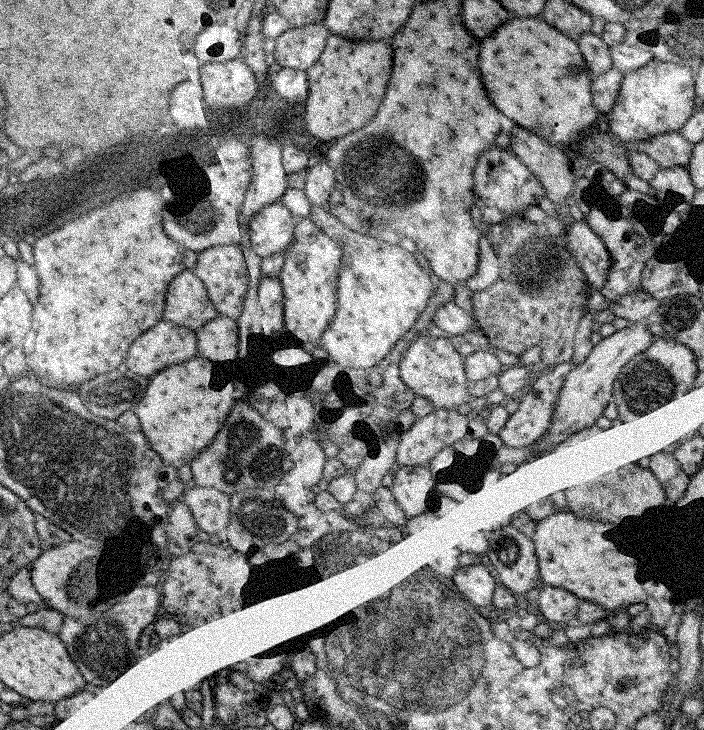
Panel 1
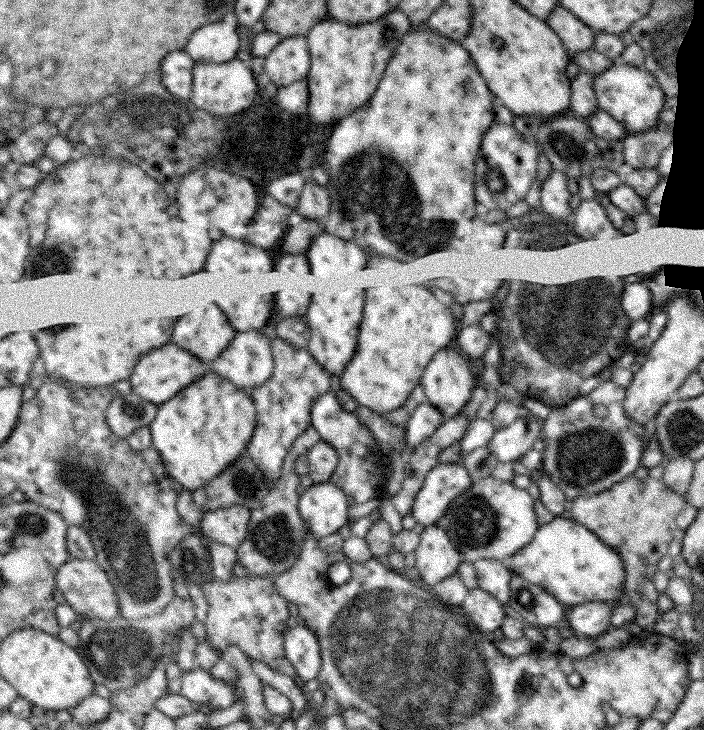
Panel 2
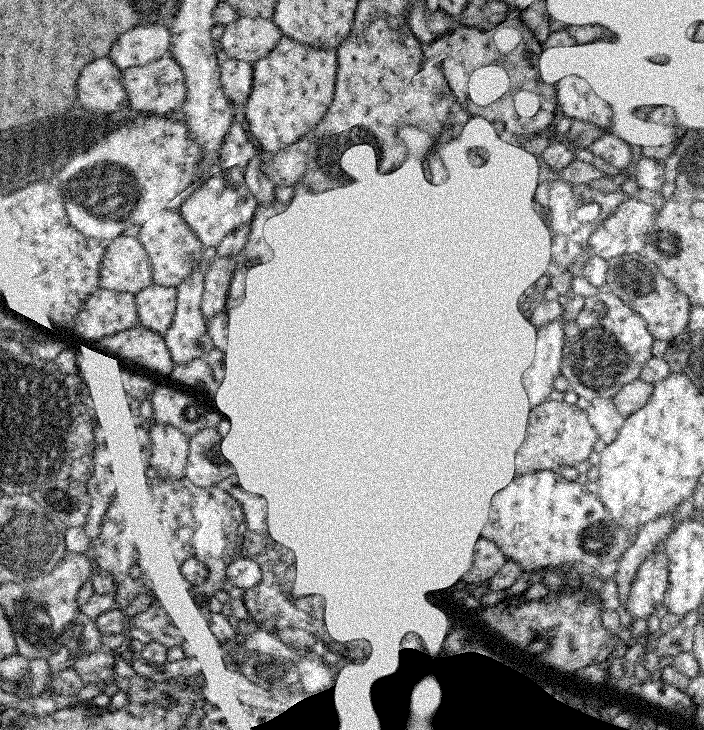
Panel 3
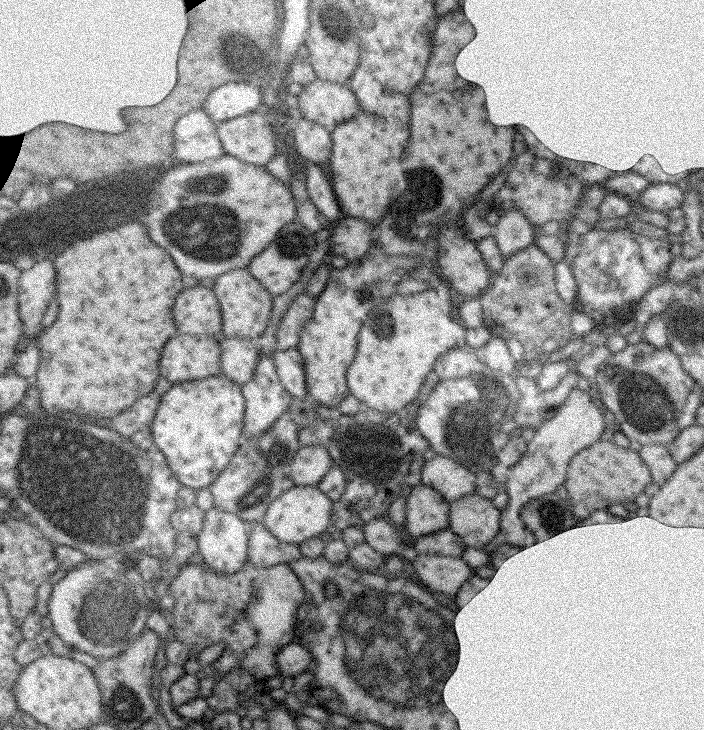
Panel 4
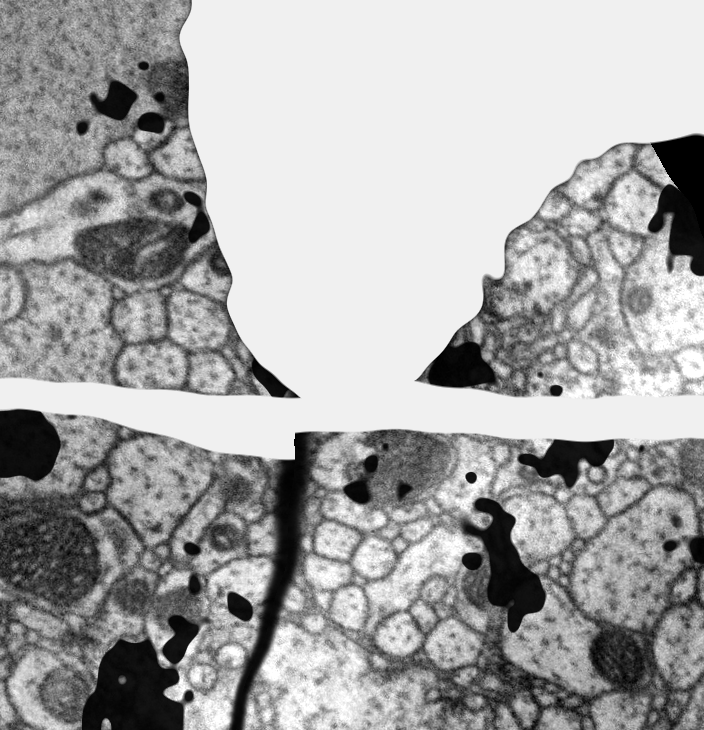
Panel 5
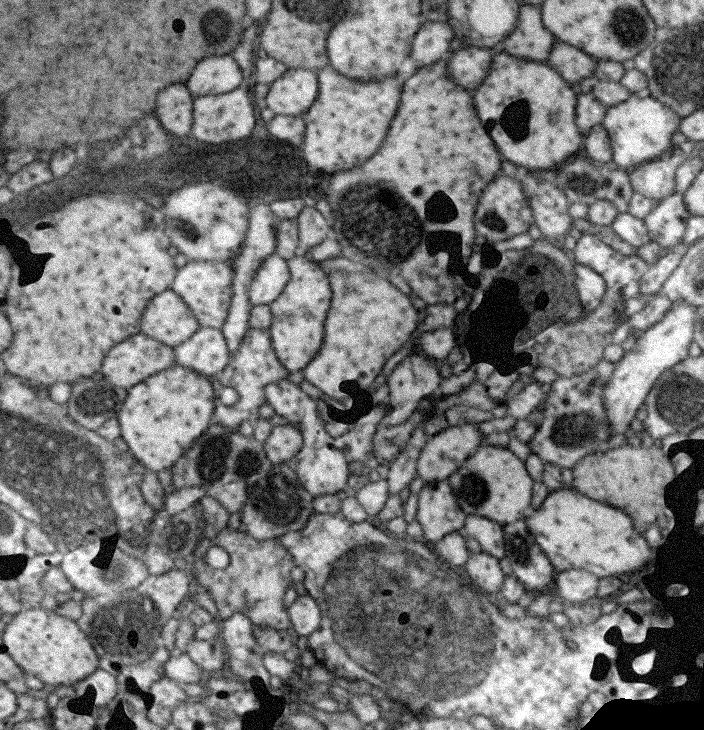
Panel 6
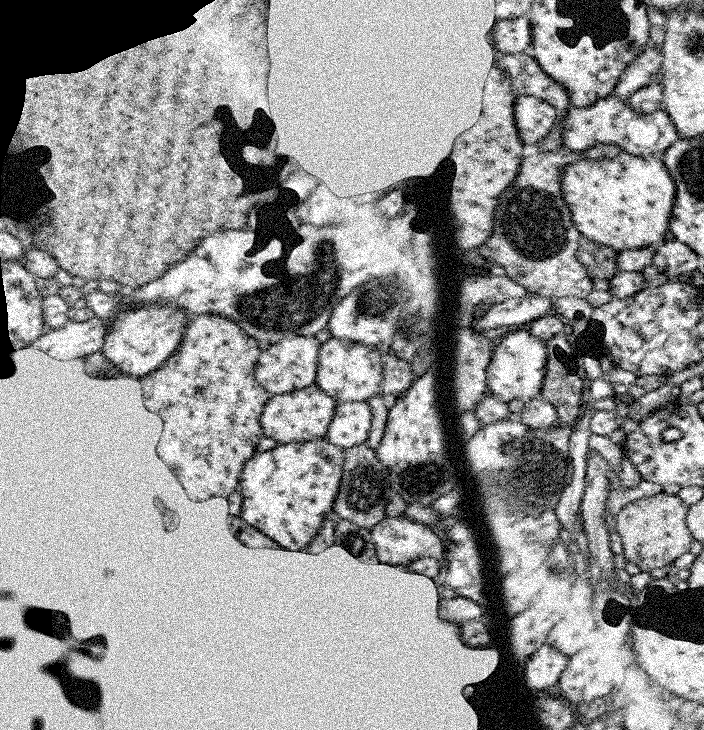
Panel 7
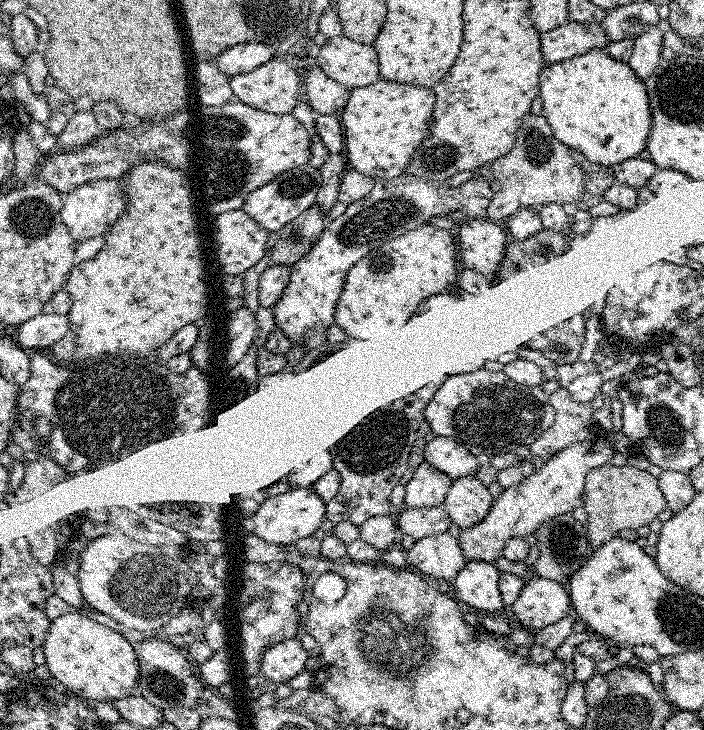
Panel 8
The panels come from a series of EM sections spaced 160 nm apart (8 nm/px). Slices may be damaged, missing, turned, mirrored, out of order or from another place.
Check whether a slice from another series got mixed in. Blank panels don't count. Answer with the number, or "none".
none

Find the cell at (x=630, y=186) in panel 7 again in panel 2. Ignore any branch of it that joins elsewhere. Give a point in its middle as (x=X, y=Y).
(x=521, y=58)

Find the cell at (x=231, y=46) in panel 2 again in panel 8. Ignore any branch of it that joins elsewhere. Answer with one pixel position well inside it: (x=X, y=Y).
(x=243, y=59)

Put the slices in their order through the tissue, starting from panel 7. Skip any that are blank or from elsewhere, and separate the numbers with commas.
7, 5, 8, 4, 3, 1, 6, 2

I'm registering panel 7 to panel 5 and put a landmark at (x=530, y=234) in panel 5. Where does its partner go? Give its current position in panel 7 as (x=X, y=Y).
(x=656, y=287)

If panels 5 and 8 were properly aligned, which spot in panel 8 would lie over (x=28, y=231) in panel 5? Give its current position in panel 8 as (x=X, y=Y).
(x=154, y=142)

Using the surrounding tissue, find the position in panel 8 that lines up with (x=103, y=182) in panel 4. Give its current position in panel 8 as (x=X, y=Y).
(x=152, y=108)

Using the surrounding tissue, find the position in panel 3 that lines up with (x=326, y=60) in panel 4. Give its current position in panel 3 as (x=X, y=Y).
(x=250, y=0)

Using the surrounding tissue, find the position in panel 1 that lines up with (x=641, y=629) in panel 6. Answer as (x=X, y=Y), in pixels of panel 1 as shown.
(x=630, y=648)

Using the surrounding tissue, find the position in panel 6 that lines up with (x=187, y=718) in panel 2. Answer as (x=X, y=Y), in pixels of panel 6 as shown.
(x=184, y=674)

